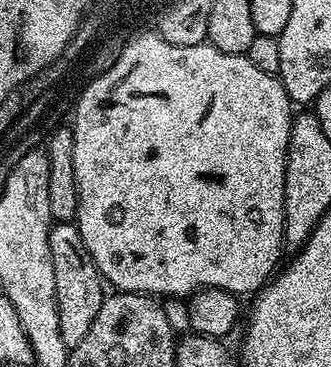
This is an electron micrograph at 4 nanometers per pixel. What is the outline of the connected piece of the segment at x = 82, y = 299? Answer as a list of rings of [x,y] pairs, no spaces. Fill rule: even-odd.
[[[74,221],[55,222],[49,236],[49,252],[53,256],[53,284],[55,285],[55,299],[57,300],[57,320],[61,324],[61,336],[68,348],[81,344],[93,325],[97,311],[101,309],[105,297],[105,283],[99,277],[99,270],[93,264],[85,244],[81,240],[81,232]]]

